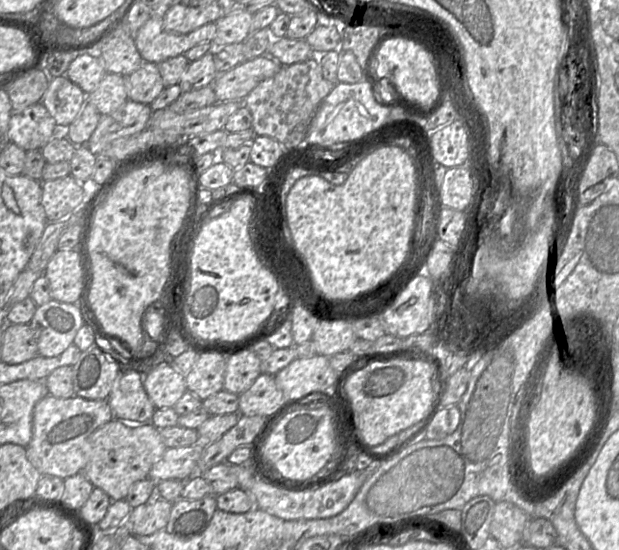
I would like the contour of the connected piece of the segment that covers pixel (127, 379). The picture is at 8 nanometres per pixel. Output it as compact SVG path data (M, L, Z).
M121 374L113 386L107 402L112 419L129 424L151 423L155 407L143 385L143 374Z

